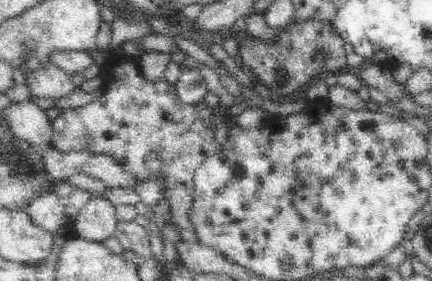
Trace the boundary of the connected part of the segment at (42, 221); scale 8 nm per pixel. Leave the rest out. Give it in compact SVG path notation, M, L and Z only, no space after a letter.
M51 188L31 198L26 209L30 219L36 226L54 233L63 226L66 204L67 197L57 196Z

